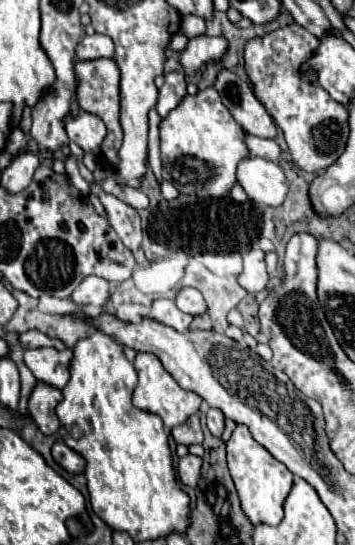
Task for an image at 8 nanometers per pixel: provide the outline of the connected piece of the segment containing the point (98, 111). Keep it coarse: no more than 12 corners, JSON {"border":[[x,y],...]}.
{"border":[[113,59],[75,61],[83,111],[107,125],[101,161],[121,147],[120,71]]}

